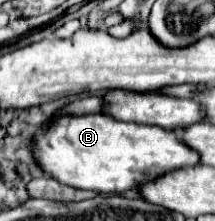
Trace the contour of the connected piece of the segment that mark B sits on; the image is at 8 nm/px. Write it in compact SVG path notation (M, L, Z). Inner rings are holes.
M109 115L59 117L43 135L35 137L33 157L43 171L77 189L123 193L151 183L175 169L199 165L199 153L185 145L175 131L155 125L123 123Z

